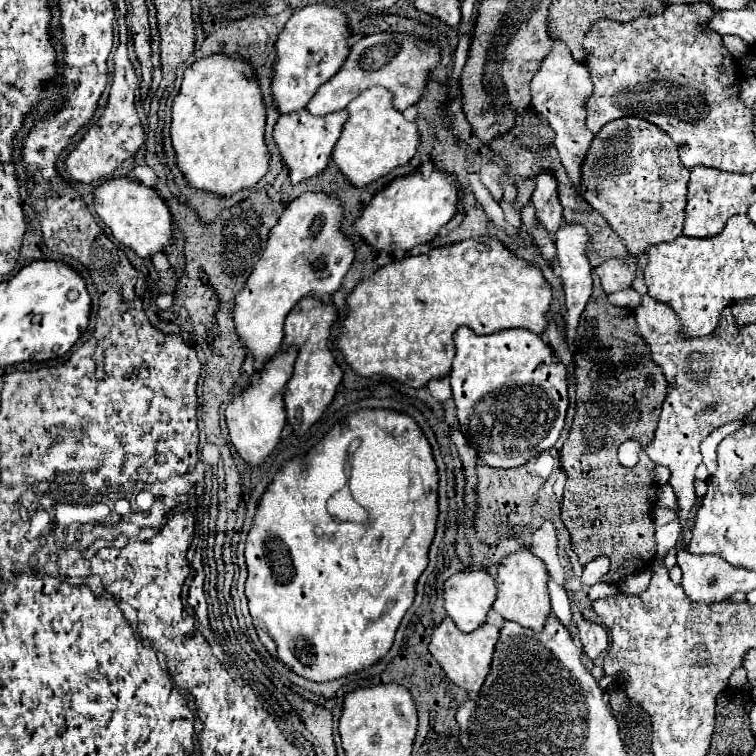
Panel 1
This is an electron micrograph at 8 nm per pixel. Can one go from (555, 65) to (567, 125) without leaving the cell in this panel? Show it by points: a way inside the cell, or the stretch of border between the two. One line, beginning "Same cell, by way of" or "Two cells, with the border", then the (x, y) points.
Same cell, by way of (570, 95)

